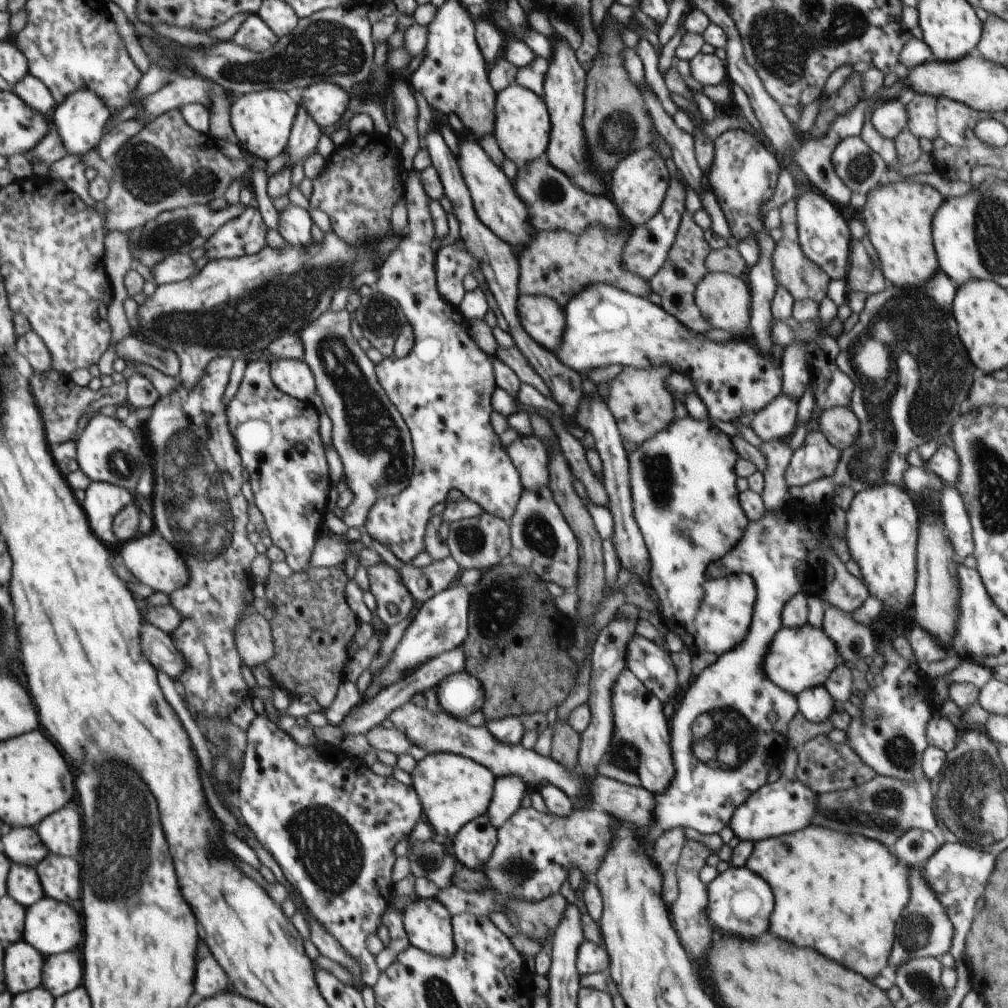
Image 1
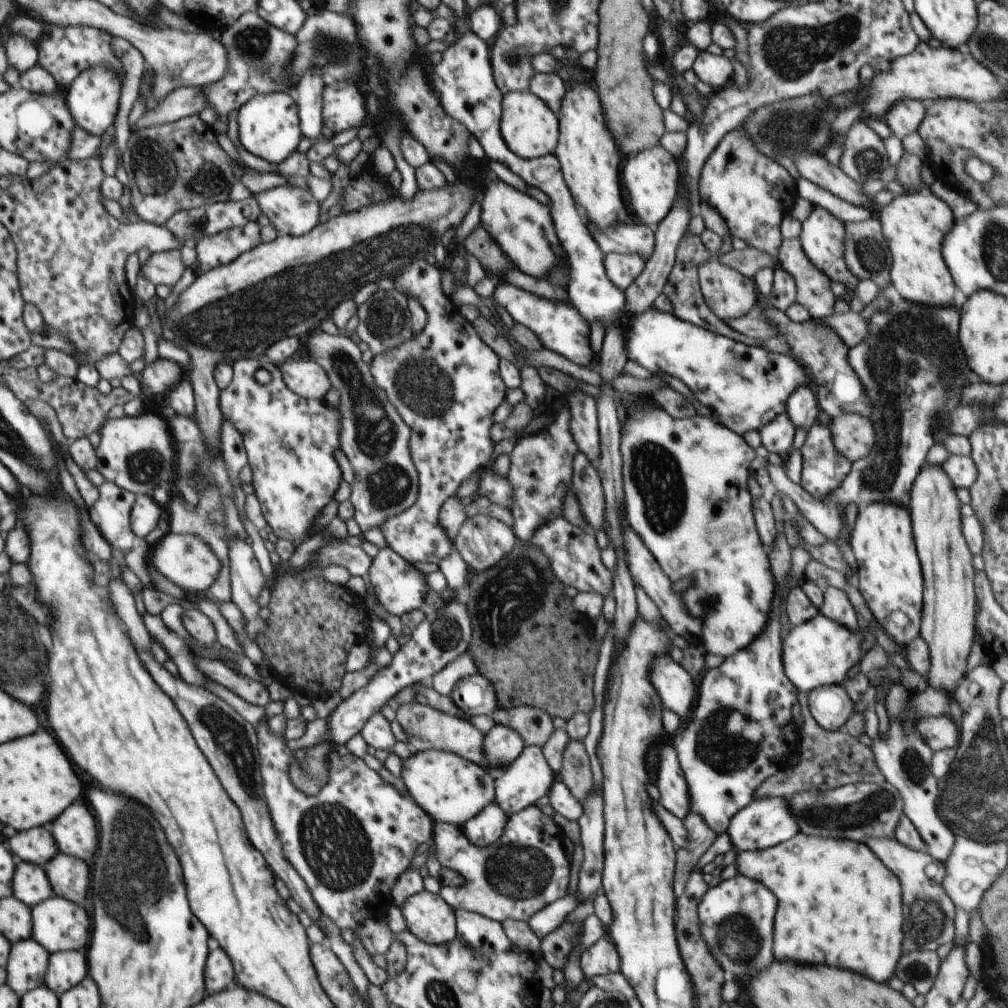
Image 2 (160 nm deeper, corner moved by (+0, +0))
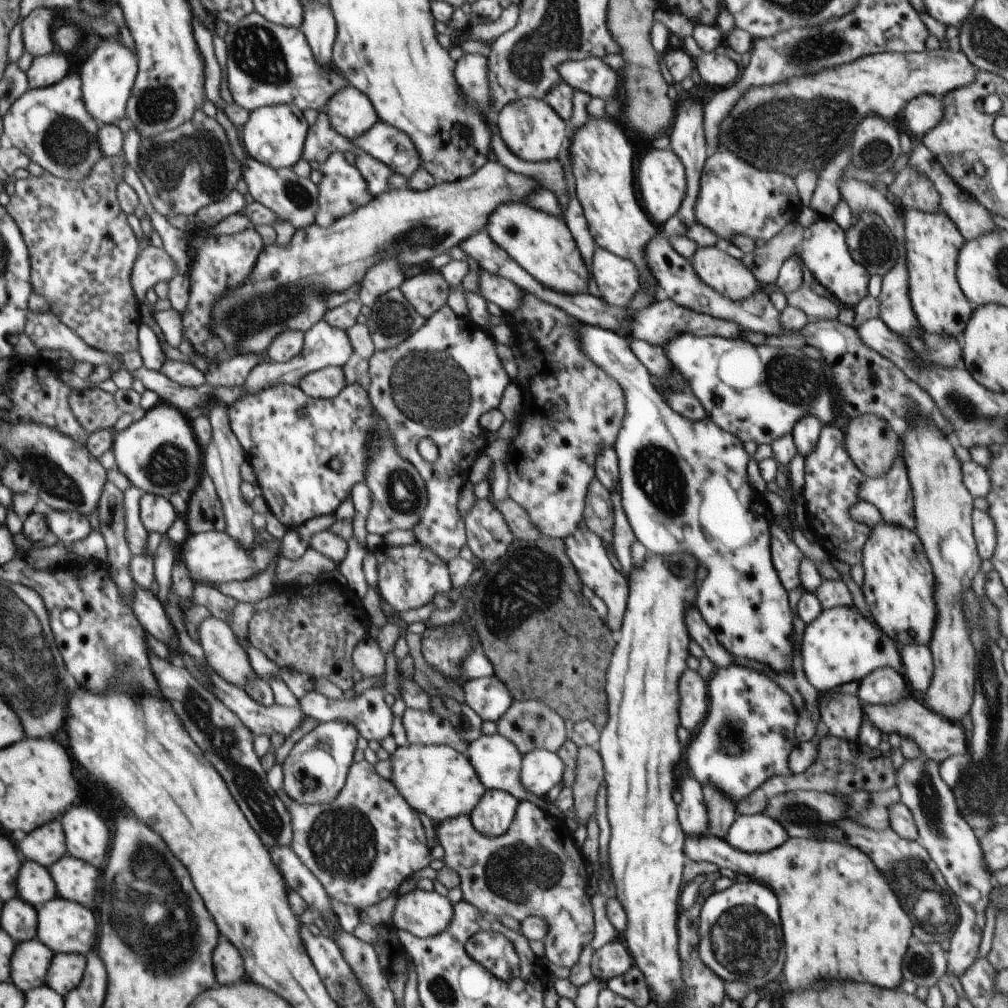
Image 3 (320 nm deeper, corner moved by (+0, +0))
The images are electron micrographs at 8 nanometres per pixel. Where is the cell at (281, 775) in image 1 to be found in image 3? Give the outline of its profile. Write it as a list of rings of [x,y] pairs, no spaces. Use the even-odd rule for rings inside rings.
[[[366,760],[354,762],[350,766],[346,774],[346,783],[331,802],[316,805],[298,804],[283,788],[277,790],[276,794],[290,812],[292,841],[289,848],[296,852],[302,864],[324,886],[324,892],[330,900],[355,906],[360,913],[388,896],[397,895],[399,887],[406,879],[411,880],[419,870],[426,868],[433,861],[418,812],[408,805],[394,784],[381,778],[375,766]]]

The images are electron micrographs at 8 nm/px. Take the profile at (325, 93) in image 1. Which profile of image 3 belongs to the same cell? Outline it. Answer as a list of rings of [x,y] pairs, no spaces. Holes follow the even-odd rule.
[[[351,85],[338,90],[323,111],[328,116],[330,126],[349,140],[364,134],[379,120],[368,96]]]

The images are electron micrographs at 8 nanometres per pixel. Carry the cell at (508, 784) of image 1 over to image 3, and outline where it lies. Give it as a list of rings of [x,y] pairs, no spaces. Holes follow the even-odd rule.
[[[532,750],[522,755],[520,770],[522,786],[538,798],[547,796],[556,784],[563,783],[564,762],[557,752]]]

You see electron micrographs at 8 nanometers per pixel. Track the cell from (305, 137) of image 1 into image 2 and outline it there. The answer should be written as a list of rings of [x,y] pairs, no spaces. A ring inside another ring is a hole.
[[[316,69],[307,70],[298,80],[293,95],[304,137],[318,138],[323,126],[323,90],[326,82]]]

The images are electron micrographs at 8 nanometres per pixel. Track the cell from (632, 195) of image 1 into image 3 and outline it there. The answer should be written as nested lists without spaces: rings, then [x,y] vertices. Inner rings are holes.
[[[668,148],[666,150],[650,149],[642,152],[642,158],[637,158],[635,182],[641,204],[648,218],[661,226],[678,212],[684,196],[686,196],[686,172],[680,158]]]

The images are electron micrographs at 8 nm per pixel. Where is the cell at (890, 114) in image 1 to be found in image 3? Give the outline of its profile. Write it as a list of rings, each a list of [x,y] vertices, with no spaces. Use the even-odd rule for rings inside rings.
[[[918,96],[905,105],[904,123],[908,127],[910,136],[922,139],[924,134],[936,124],[940,124],[944,116],[942,99],[934,96]]]

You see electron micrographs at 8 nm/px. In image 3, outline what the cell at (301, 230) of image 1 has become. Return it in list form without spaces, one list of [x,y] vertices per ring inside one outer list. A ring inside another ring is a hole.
[[[247,154],[241,168],[244,182],[248,186],[248,193],[252,195],[255,202],[272,210],[280,220],[290,223],[292,228],[306,228],[315,223],[319,206],[319,191],[317,185],[308,176],[297,176],[292,167],[274,169]]]

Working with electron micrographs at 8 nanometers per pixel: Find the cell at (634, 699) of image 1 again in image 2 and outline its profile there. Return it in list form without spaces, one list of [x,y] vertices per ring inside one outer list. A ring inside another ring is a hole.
[[[666,746],[660,754],[660,770],[656,776],[656,786],[660,790],[660,804],[668,812],[684,820],[691,810],[691,798],[676,752],[670,746]]]

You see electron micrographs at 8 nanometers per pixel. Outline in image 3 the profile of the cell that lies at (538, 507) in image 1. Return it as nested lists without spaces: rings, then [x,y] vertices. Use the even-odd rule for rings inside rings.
[[[576,528],[570,536],[562,539],[562,542],[564,542],[564,548],[566,548],[566,556],[570,558],[576,574],[582,580],[582,584],[590,588],[596,593],[596,597],[599,597],[606,604],[609,613],[606,624],[614,635],[618,635],[629,596],[629,583],[626,578],[612,566],[612,562],[610,562],[610,558],[608,558],[608,554],[606,554],[602,545],[603,541],[591,531]]]

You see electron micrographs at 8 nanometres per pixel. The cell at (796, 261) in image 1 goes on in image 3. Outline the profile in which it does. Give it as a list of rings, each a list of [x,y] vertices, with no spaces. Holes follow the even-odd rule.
[[[802,264],[802,284],[800,288],[786,295],[787,305],[801,309],[809,322],[837,319],[840,314],[839,302],[835,298],[826,298],[816,294],[811,285],[816,280],[814,274]]]

